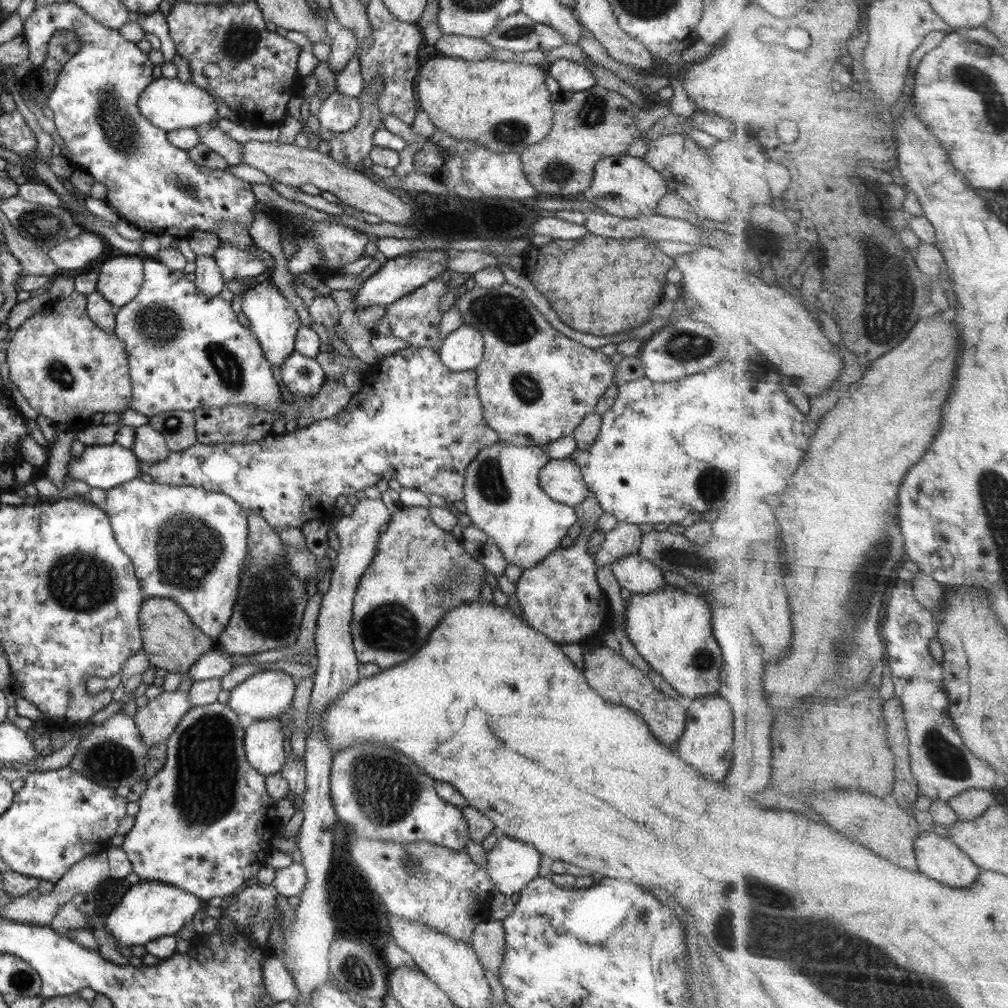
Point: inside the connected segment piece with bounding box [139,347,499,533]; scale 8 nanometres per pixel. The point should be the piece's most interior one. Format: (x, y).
(416, 421)

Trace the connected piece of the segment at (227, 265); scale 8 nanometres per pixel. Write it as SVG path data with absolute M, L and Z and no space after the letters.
M221 241L213 257L216 259L224 280L247 282L248 278L260 276L266 268L258 255L230 241Z

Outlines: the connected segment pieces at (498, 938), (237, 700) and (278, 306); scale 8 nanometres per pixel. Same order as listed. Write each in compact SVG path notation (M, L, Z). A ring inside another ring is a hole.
M490 917L487 921L477 924L469 944L484 968L499 978L499 966L506 950L502 921Z
M260 671L237 685L230 691L227 705L236 714L248 714L256 721L274 719L292 709L292 699L296 683L288 673L278 671Z
M273 281L254 284L242 294L242 313L250 321L253 335L261 344L264 356L272 365L280 366L295 351L295 338L301 325L296 308L288 302Z

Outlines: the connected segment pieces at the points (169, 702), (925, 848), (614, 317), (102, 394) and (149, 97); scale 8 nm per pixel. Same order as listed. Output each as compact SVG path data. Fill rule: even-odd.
M163 690L157 697L148 699L141 708L137 707L133 719L147 748L156 743L166 742L190 709L190 695L180 690Z
M931 830L923 831L915 845L922 873L928 874L928 876L942 882L942 884L960 888L972 887L979 882L983 875L984 870L950 836L944 837Z
M588 234L578 240L552 239L540 246L532 244L525 255L522 253L522 258L522 270L528 274L532 286L548 298L558 318L574 330L594 336L626 333L650 321L652 306L664 298L663 284L668 280L667 273L675 268L675 260L670 255L658 247L655 241L642 237L610 240Z
M74 291L66 299L52 298L48 301L45 308L31 318L28 318L22 323L13 334L10 335L10 342L7 344L2 359L6 361L9 366L9 378L13 381L15 387L20 390L22 396L30 403L30 406L34 408L39 416L44 416L53 421L53 424L66 424L67 426L74 426L75 424L83 424L87 426L91 424L91 418L95 413L122 413L124 410L130 408L130 399L132 398L132 384L129 375L127 354L125 344L115 335L114 332L104 332L104 329L98 328L87 313L87 295L80 294Z
M178 77L154 79L141 93L137 100L139 111L158 128L171 131L208 124L218 120L214 96L193 82L182 82Z

